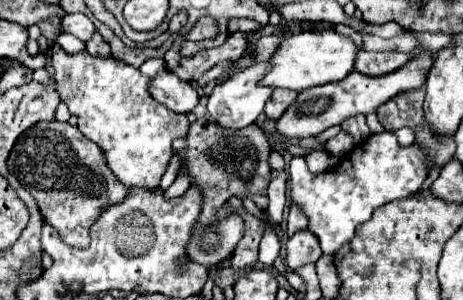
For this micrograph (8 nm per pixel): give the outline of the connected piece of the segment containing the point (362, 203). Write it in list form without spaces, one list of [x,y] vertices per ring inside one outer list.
[[[383,131],[355,145],[351,153],[341,157],[335,169],[313,175],[303,157],[293,157],[289,165],[291,203],[309,219],[307,229],[319,239],[321,251],[335,255],[355,237],[355,229],[371,219],[371,213],[395,199],[415,195],[429,175],[431,159],[419,145],[401,147],[395,133]]]

